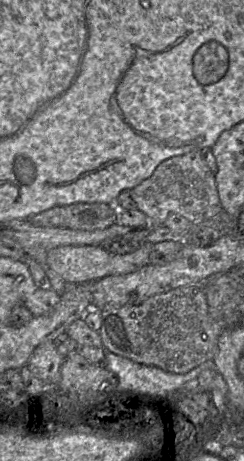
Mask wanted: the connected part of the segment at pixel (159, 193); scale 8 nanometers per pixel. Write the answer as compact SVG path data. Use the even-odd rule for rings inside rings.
M197 150L160 163L149 178L132 189L132 197L137 209L147 216L150 226L164 226L167 218L174 213L196 223L210 219L223 210L215 176Z

